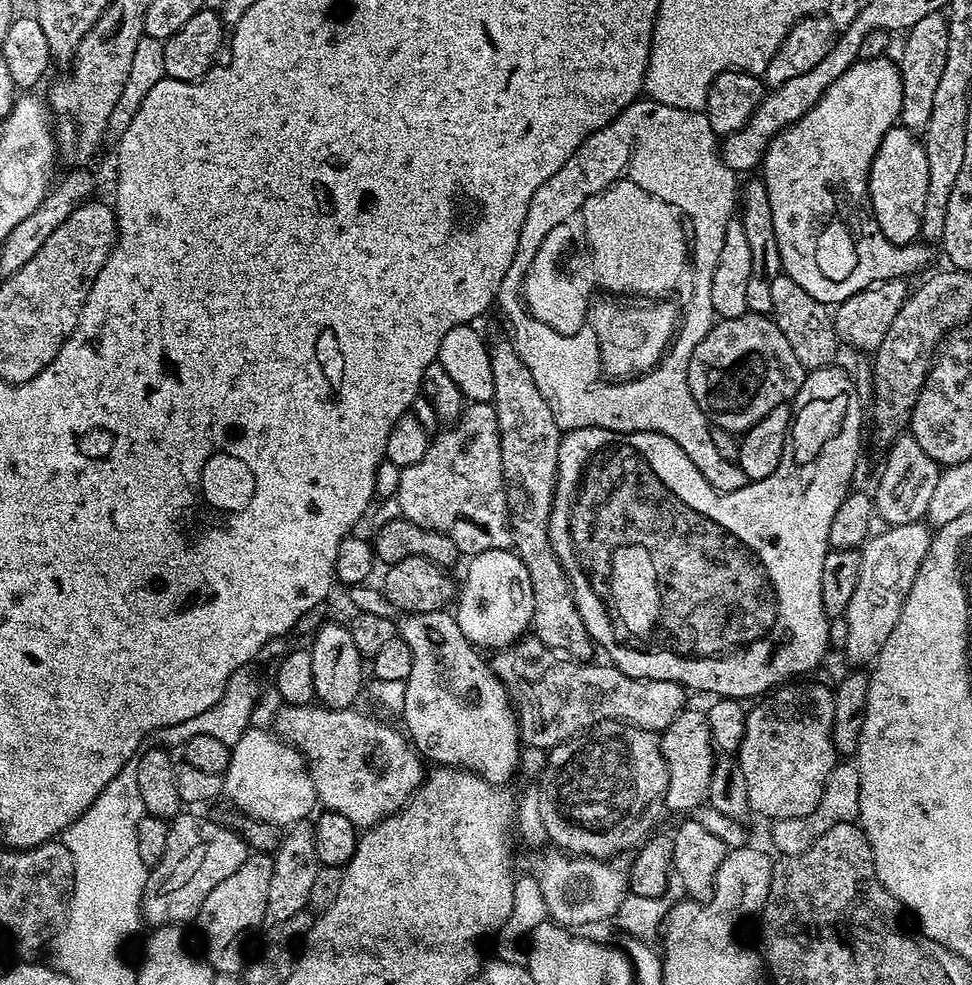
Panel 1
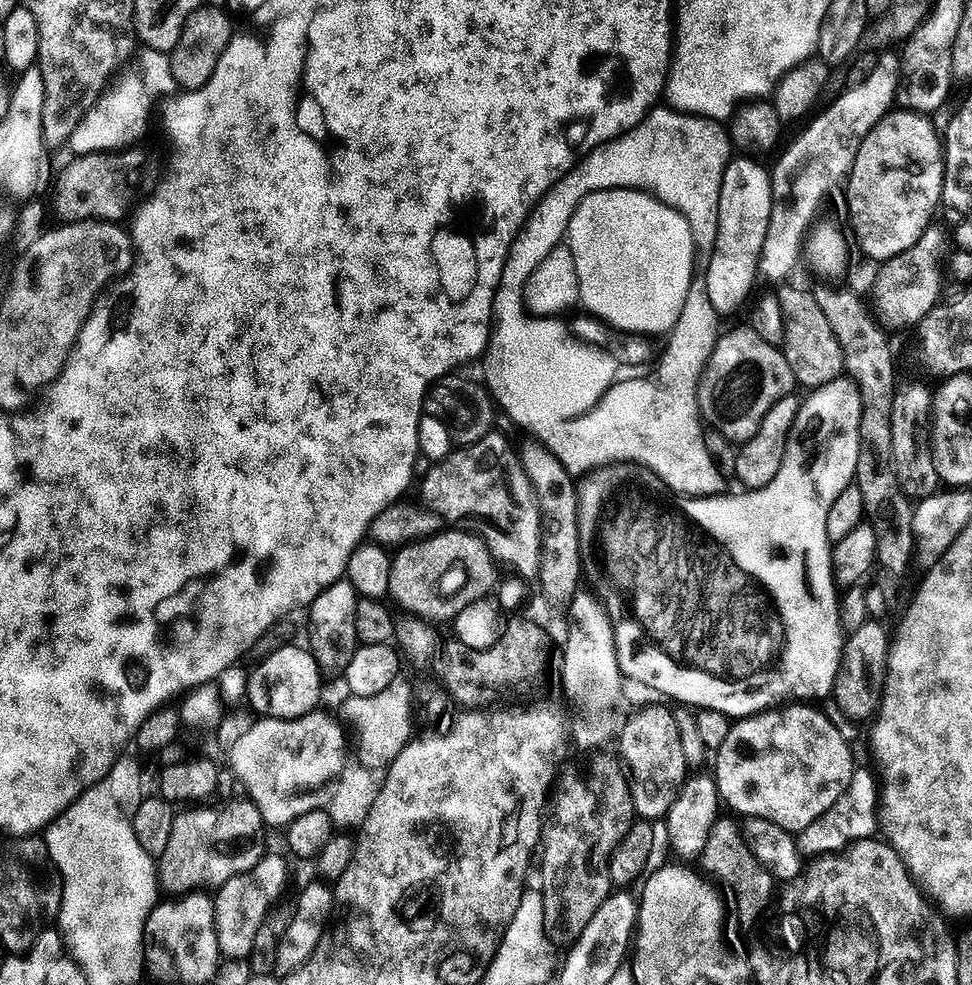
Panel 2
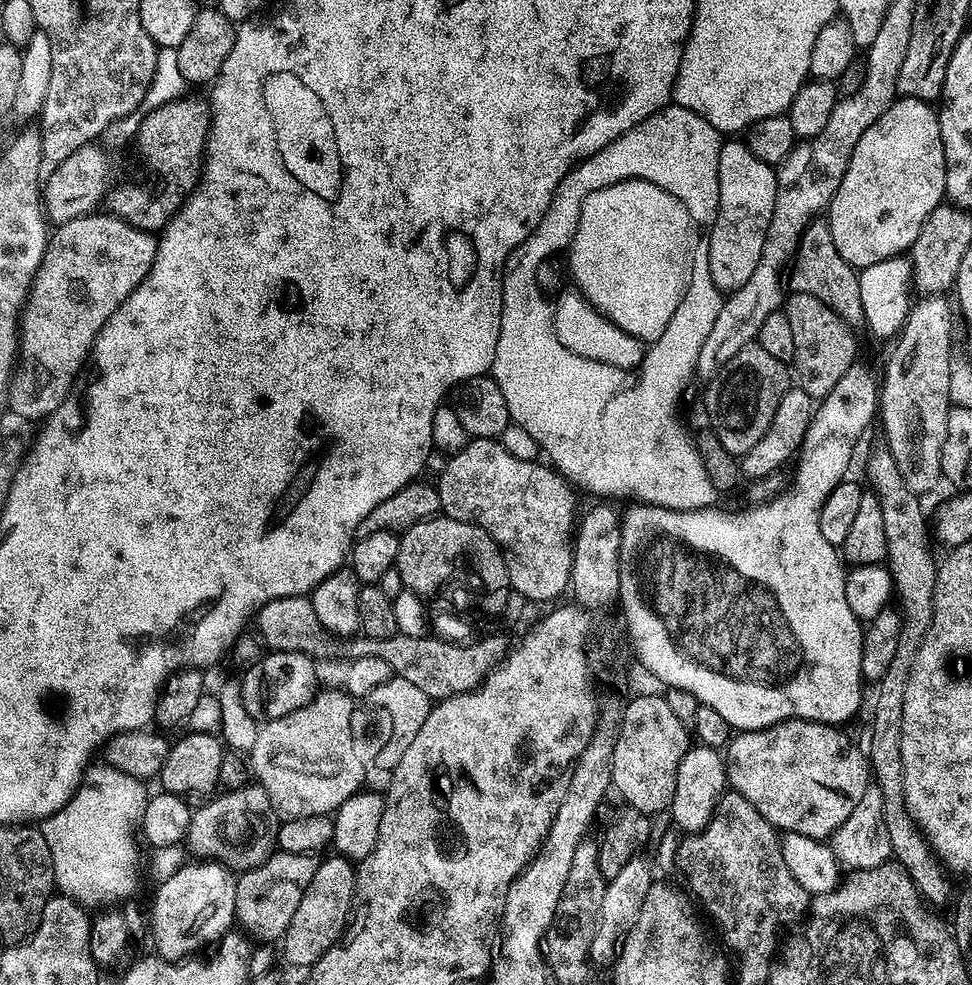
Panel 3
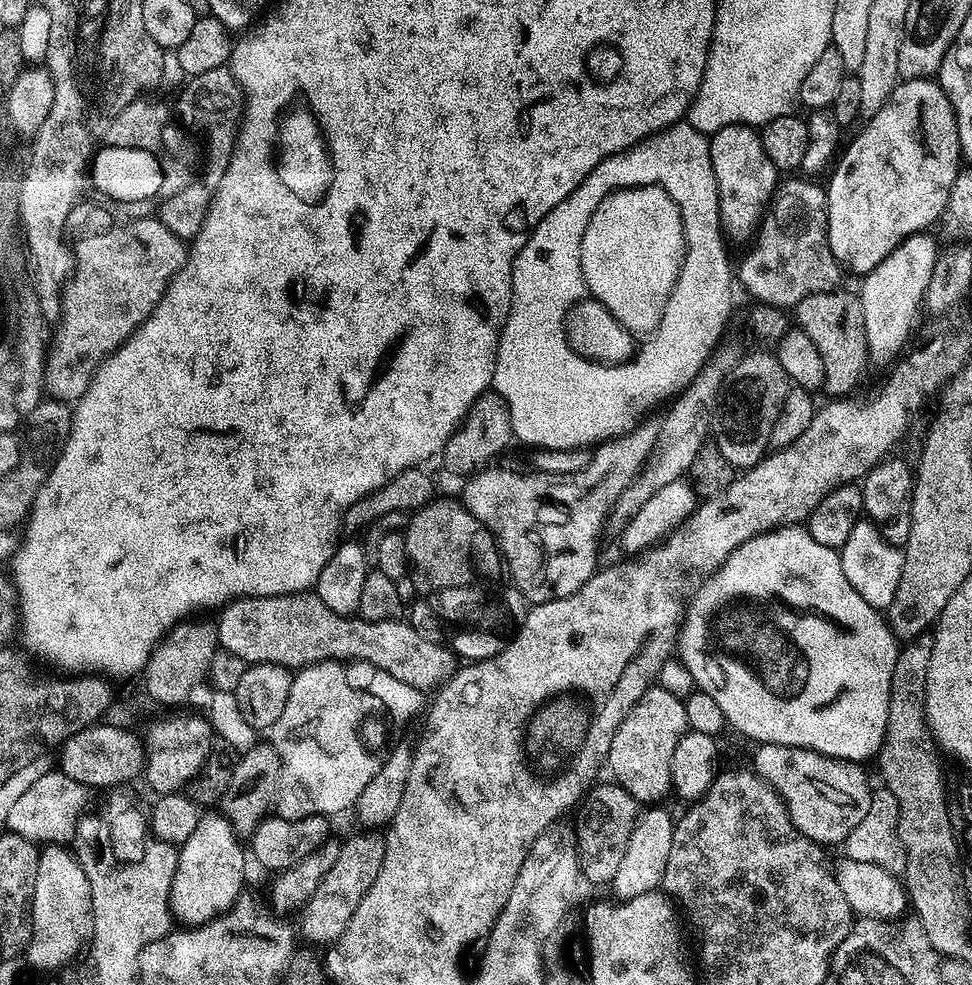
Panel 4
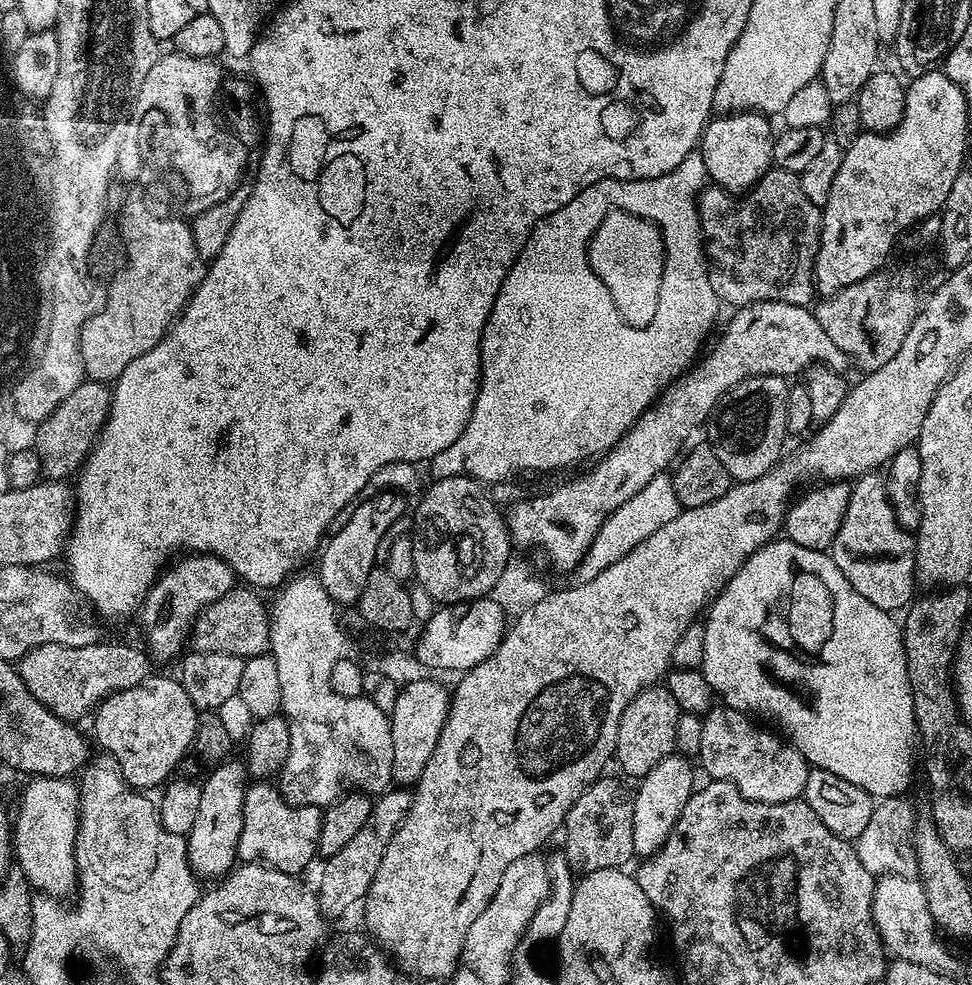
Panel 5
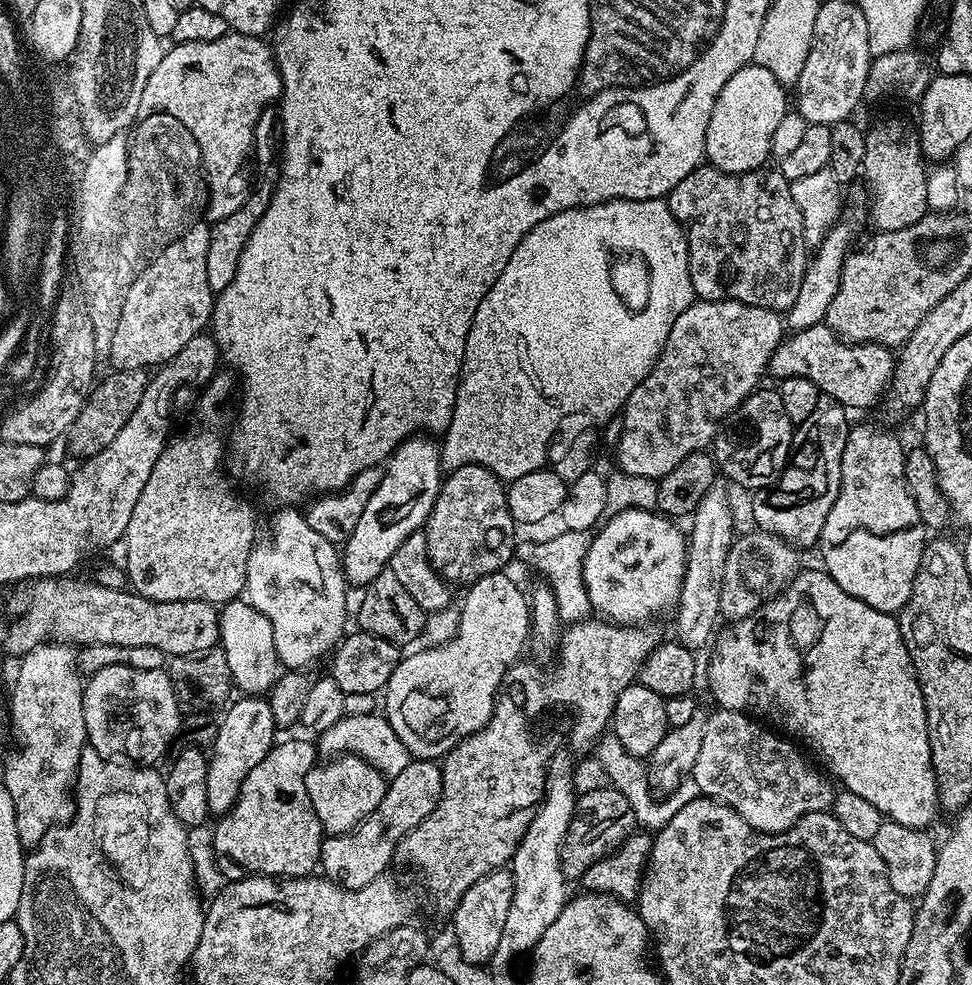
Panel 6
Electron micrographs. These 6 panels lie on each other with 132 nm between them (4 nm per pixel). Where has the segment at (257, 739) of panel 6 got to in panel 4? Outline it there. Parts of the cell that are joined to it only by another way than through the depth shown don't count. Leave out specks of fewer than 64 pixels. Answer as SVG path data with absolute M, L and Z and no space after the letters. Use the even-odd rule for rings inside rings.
M208 810L201 815L198 830L194 830L194 834L179 845L172 883L172 915L181 925L195 926L210 922L228 911L240 893L245 891L246 848L240 844L243 844L241 837L236 835L223 811Z

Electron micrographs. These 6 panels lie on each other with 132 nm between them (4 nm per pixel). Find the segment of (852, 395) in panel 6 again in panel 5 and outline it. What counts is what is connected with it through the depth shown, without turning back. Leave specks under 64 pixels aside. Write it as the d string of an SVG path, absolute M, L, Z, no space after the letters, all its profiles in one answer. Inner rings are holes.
M754 302L737 307L733 312L736 313L729 318L724 333L717 338L716 345L709 350L704 364L697 363L691 371L665 387L659 393L655 403L636 419L636 423L621 436L620 441L613 448L608 449L597 459L600 461L585 476L580 476L577 480L568 480L565 484L558 485L553 492L546 493L545 496L536 496L533 500L520 500L512 509L507 509L508 533L512 535L512 543L517 549L541 548L548 555L550 563L557 564L564 572L571 573L579 567L584 556L588 554L604 520L612 515L612 512L618 511L623 503L638 494L640 490L651 485L656 477L665 471L664 467L668 463L671 465L677 459L678 453L685 447L684 439L688 436L688 428L694 427L699 420L707 421L716 403L722 399L729 388L751 376L796 378L813 364L825 364L827 368L832 368L838 373L843 373L844 367L846 369L849 367L848 356L842 354L842 350L838 350L834 342L830 342L826 330L818 326L818 318L811 307L786 302Z

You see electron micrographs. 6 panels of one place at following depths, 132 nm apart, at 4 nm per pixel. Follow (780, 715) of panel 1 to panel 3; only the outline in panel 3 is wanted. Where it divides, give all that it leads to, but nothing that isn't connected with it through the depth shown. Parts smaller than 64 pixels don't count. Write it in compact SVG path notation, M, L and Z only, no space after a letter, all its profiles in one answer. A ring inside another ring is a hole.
M783 720L780 724L769 728L760 728L757 732L737 731L733 735L726 749L726 780L735 791L742 793L749 800L754 806L754 810L758 810L758 814L762 814L762 818L766 818L766 822L770 822L781 833L793 832L799 836L809 836L824 842L838 830L838 826L842 826L842 822L846 822L846 818L850 818L850 814L854 814L854 808L858 806L858 802L862 802L862 794L866 794L866 790L870 786L870 761L865 749L861 745L859 748L839 727L818 724L813 720Z

